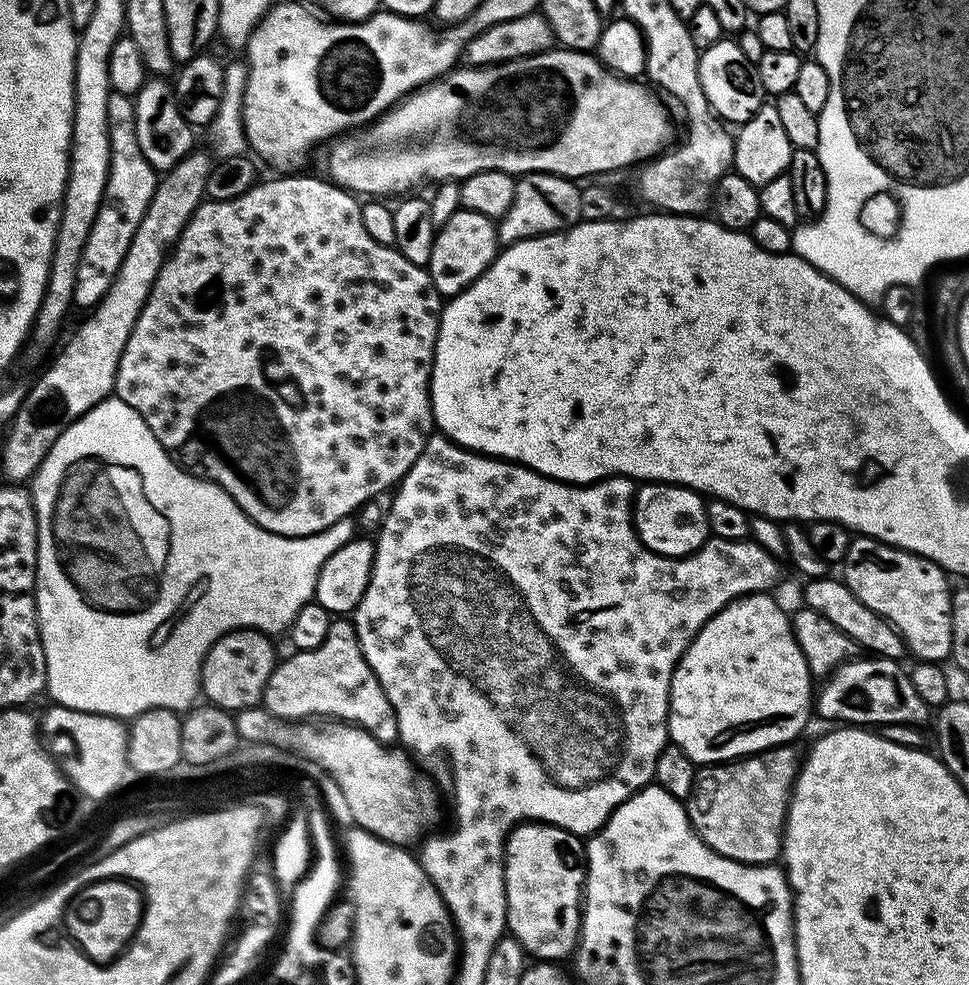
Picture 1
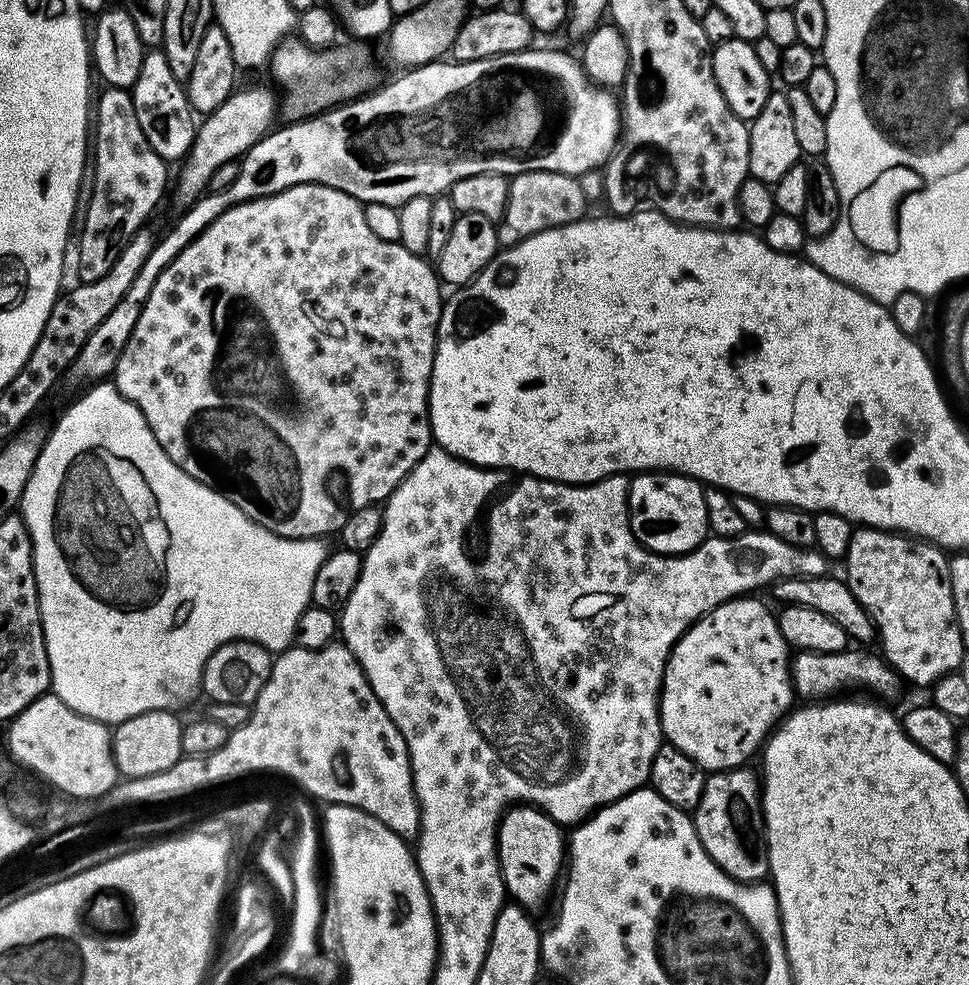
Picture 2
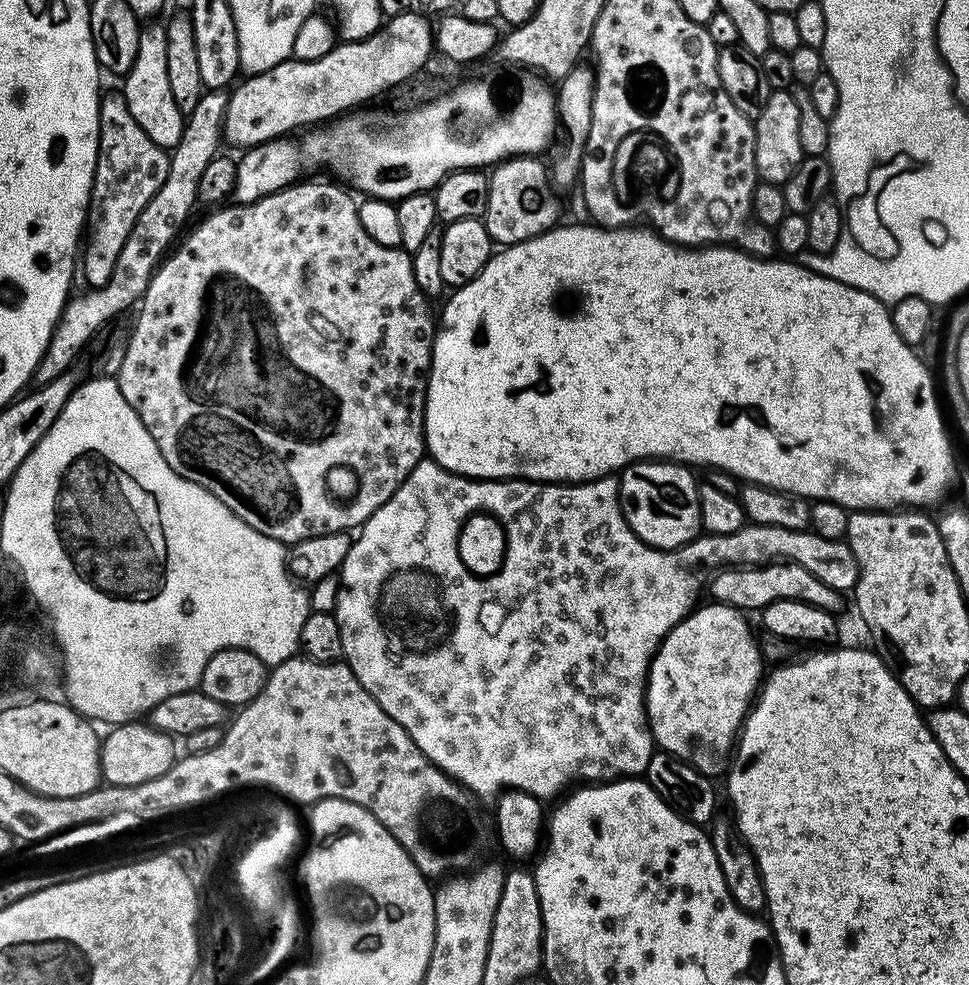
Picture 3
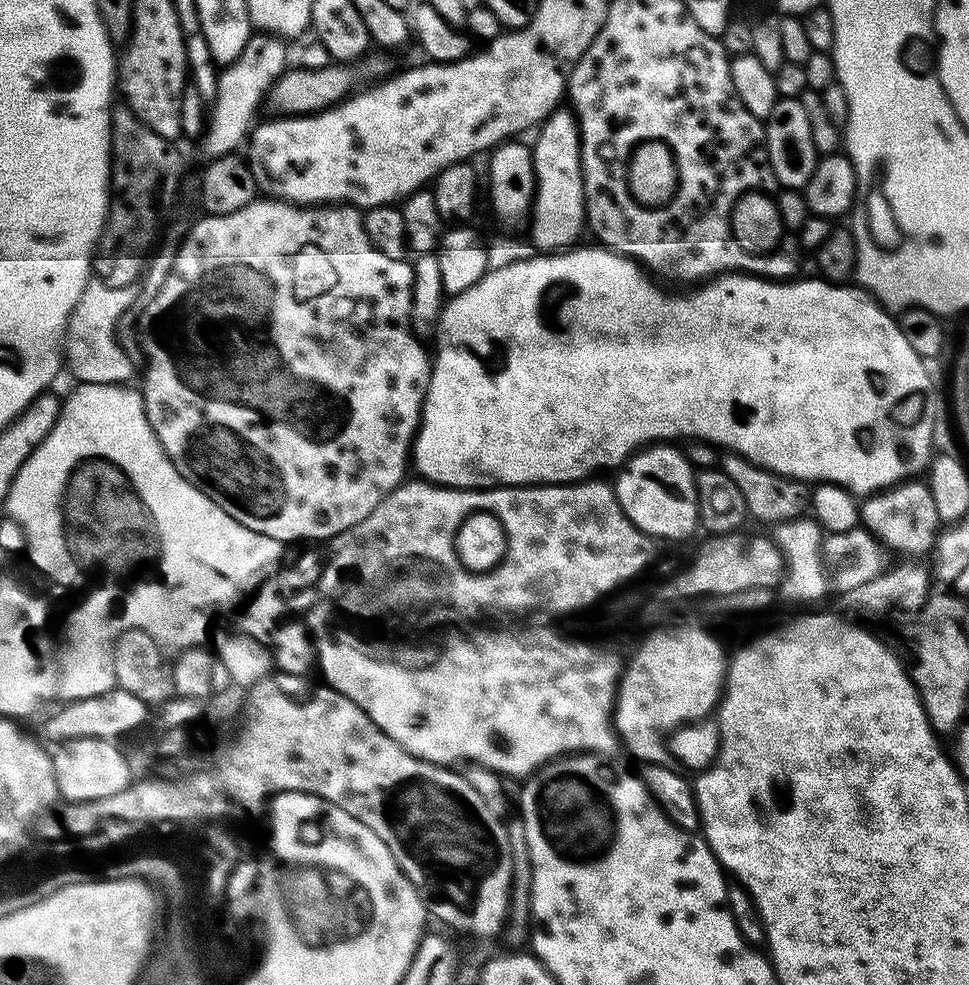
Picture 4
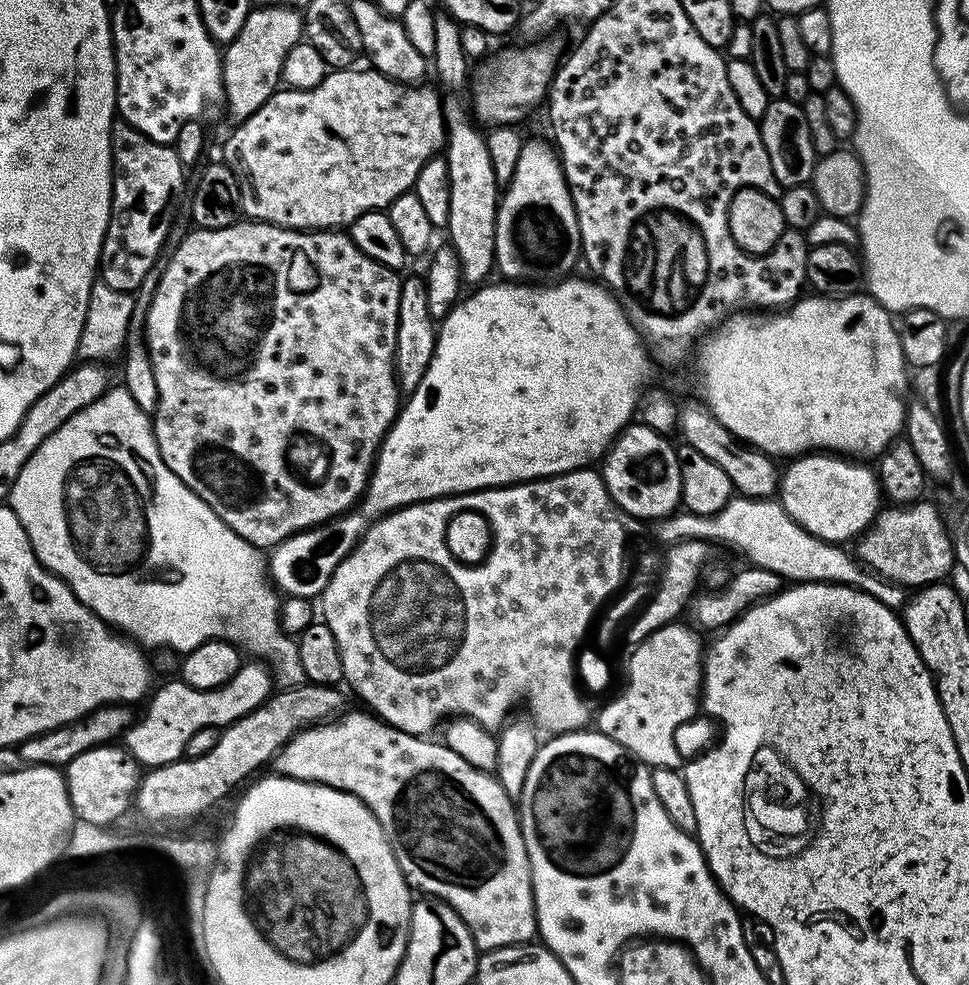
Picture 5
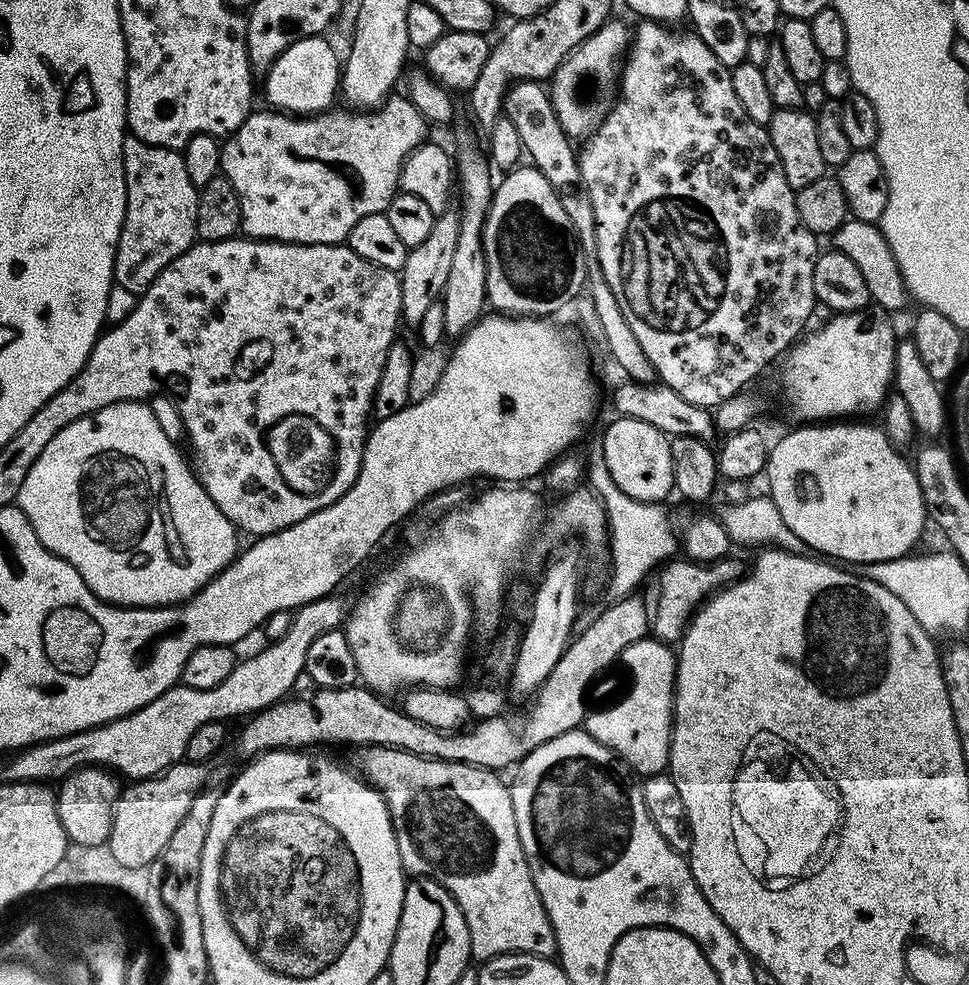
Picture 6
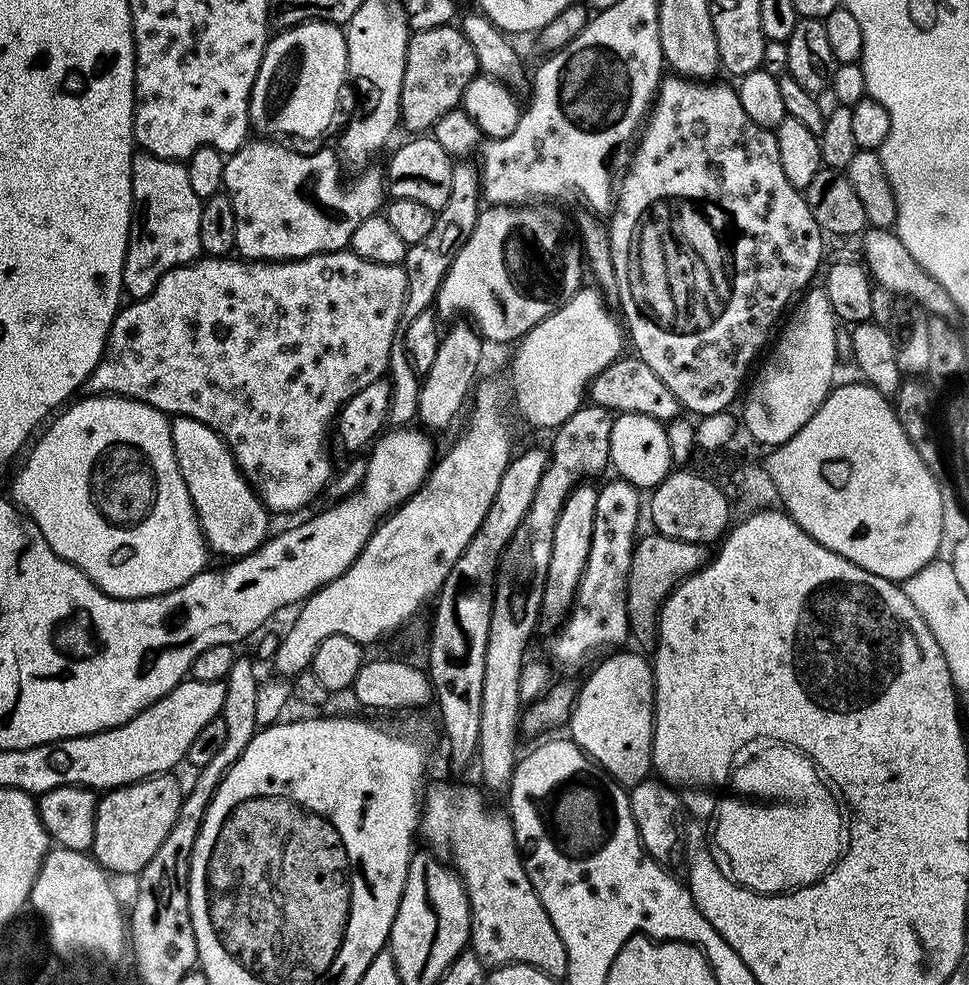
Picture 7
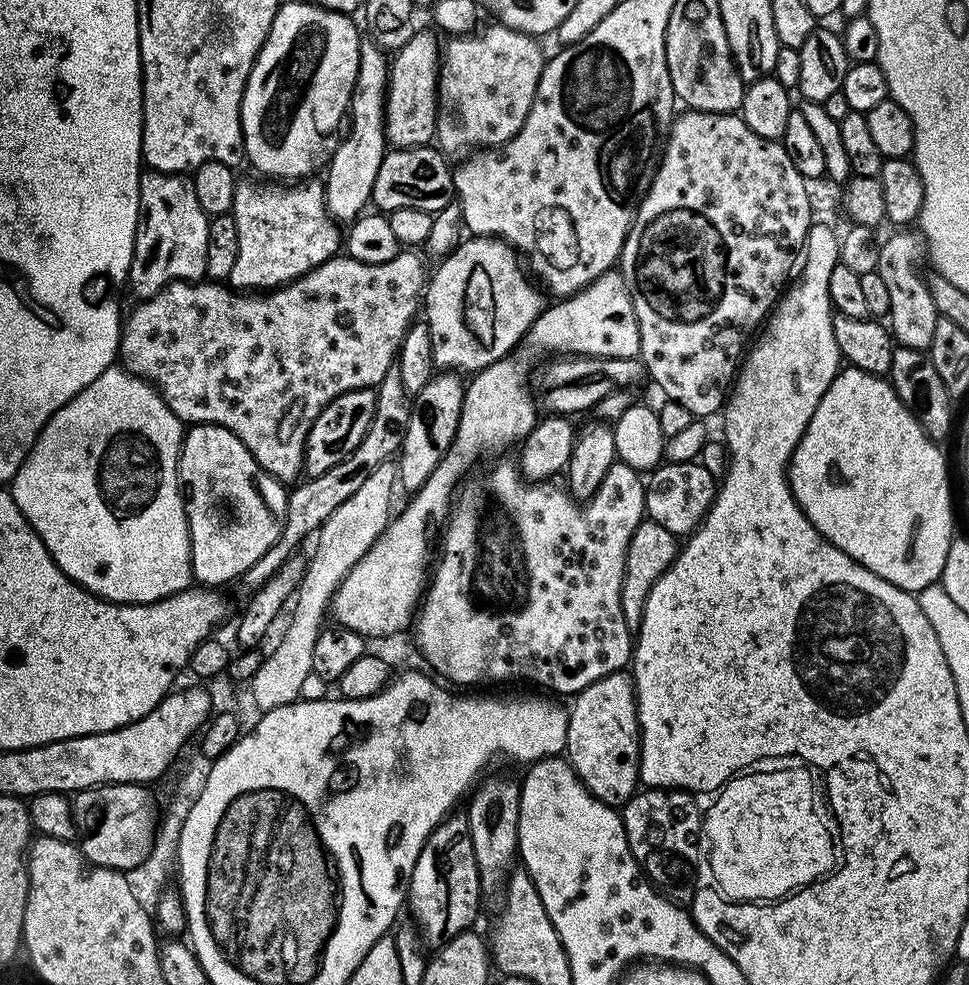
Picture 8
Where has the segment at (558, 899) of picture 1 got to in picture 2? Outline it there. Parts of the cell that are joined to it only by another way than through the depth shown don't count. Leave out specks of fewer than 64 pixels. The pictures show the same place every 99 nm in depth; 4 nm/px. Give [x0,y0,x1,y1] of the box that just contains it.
[496,806,566,909]

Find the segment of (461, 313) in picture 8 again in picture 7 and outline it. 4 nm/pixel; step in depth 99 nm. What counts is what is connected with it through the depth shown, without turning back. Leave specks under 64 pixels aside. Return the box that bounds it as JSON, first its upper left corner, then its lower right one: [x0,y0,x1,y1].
[434,204,584,342]

